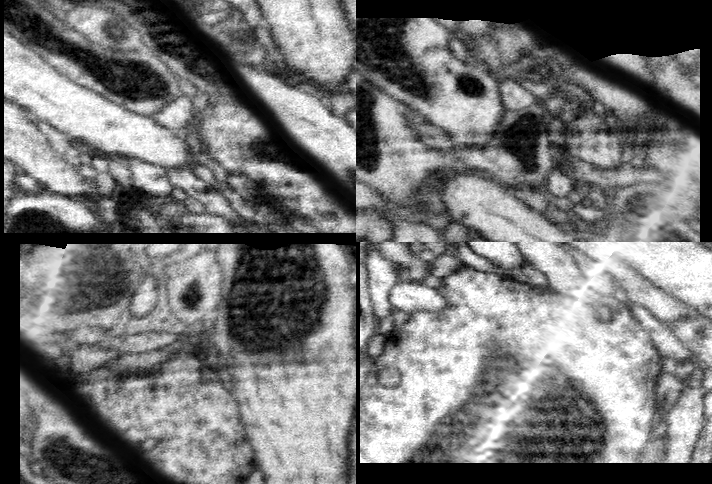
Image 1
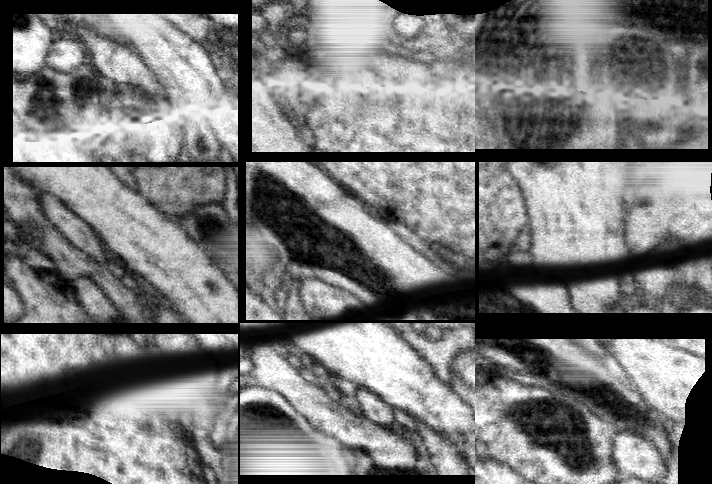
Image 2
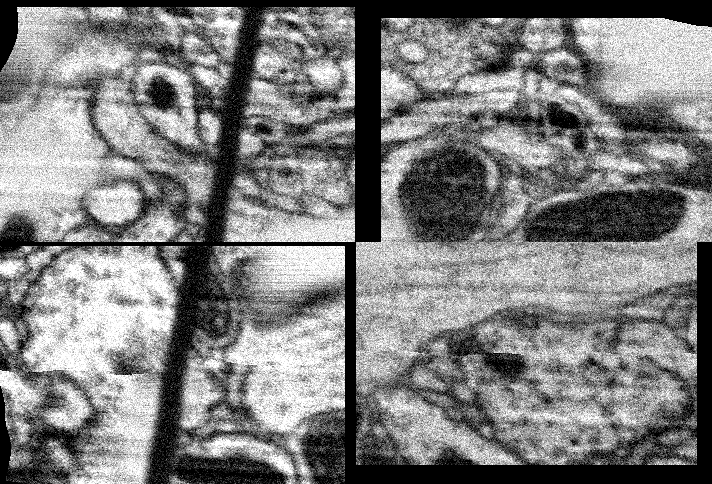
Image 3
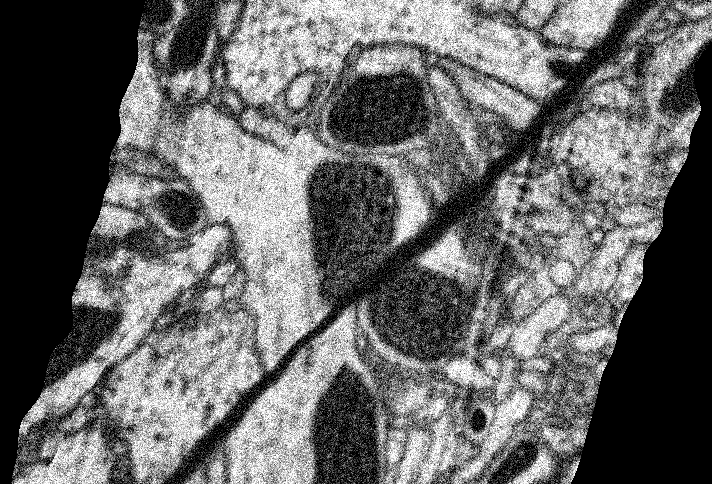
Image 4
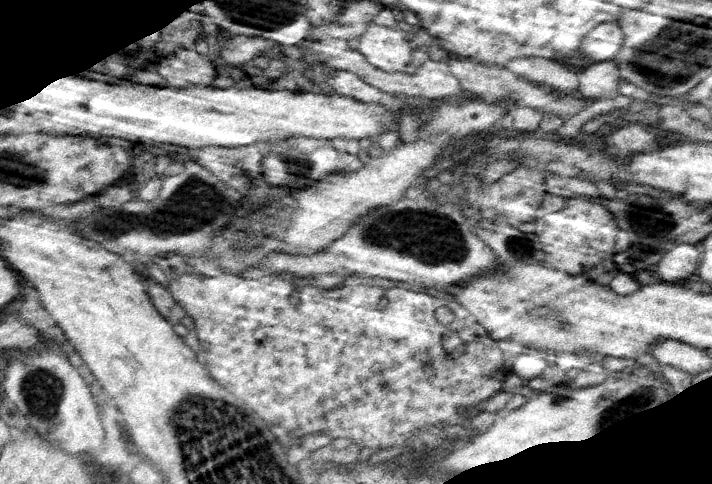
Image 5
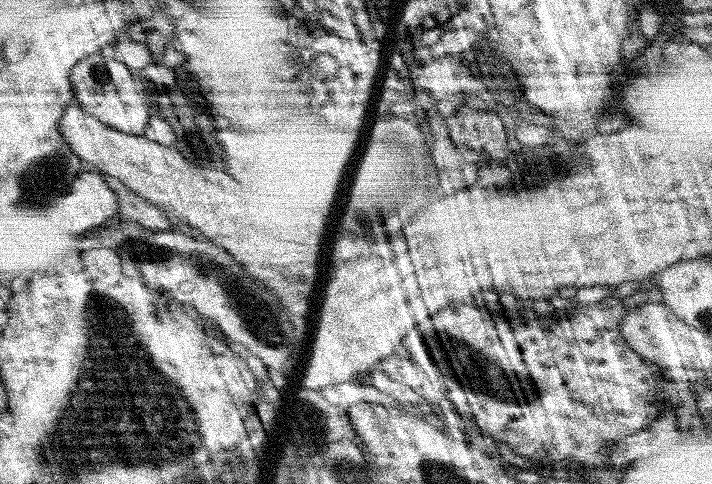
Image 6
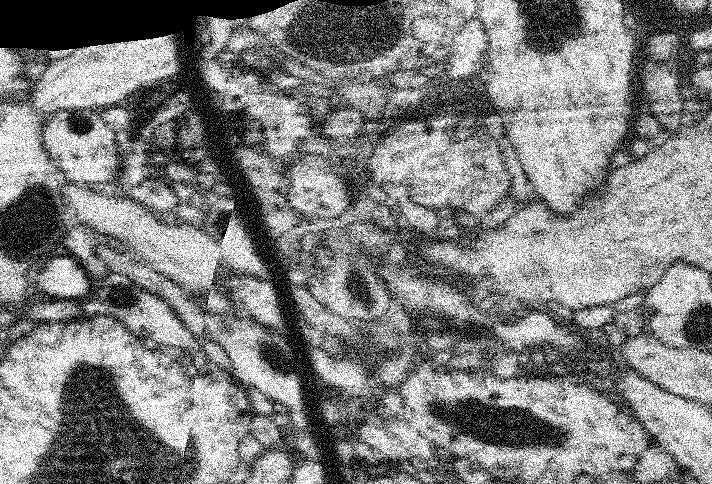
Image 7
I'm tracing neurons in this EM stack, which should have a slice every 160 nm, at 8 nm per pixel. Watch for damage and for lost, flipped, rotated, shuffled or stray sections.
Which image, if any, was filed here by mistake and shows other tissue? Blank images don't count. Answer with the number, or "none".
none

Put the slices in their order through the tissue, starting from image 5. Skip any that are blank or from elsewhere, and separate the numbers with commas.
5, 2, 1, 7, 6, 3, 4

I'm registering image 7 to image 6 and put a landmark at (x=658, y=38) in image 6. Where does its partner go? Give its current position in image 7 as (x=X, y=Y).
(x=653, y=67)

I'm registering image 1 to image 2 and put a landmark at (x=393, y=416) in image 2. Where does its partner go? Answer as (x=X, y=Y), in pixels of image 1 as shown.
(x=179, y=195)

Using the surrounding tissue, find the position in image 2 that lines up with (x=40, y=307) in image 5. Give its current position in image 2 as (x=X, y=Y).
(x=633, y=291)

